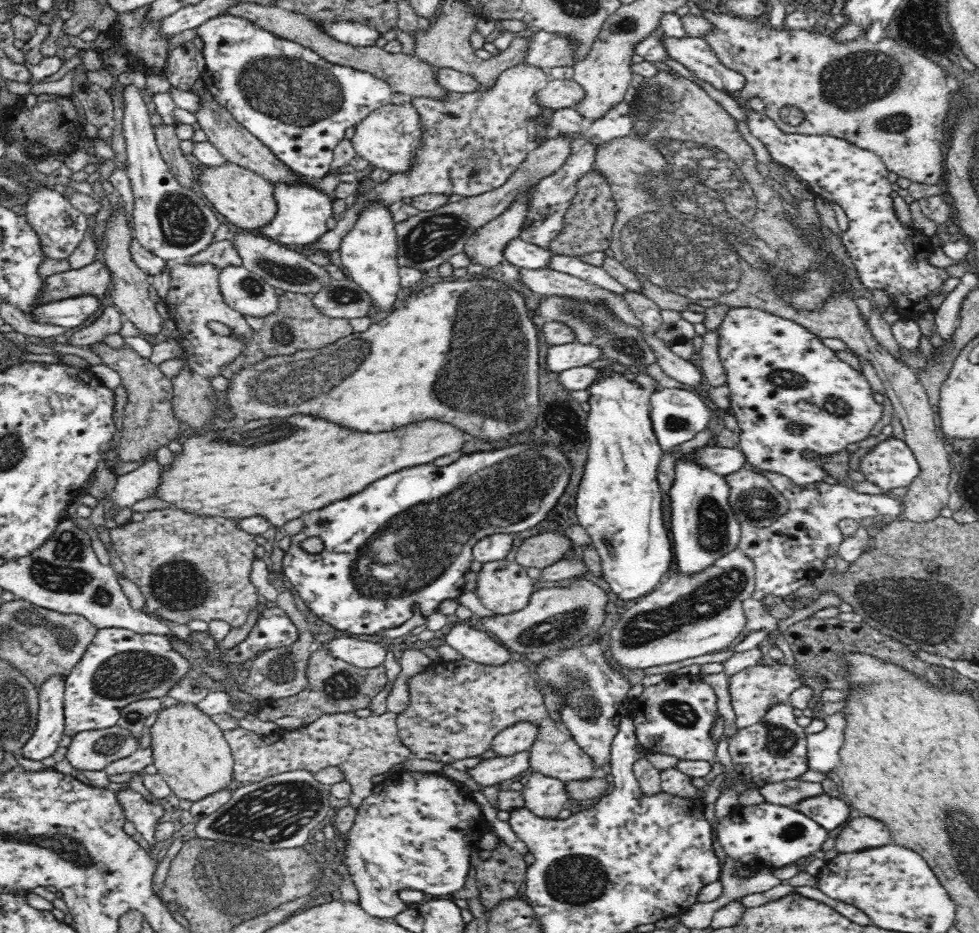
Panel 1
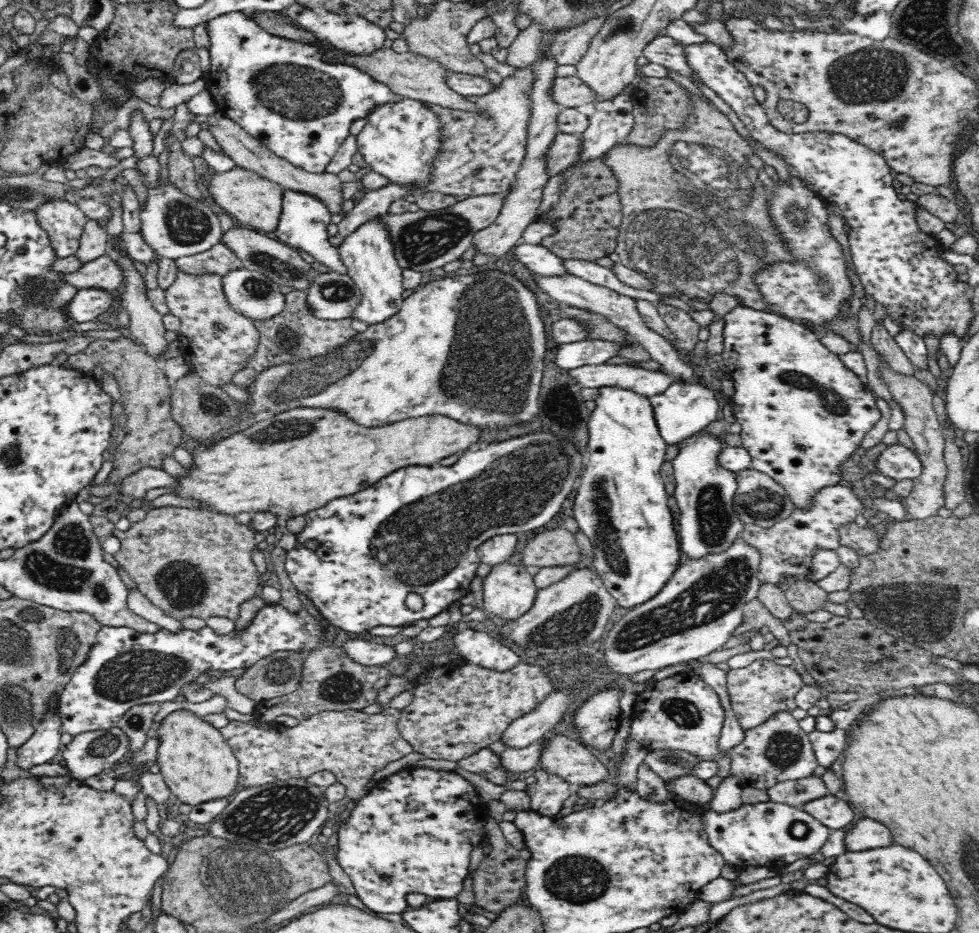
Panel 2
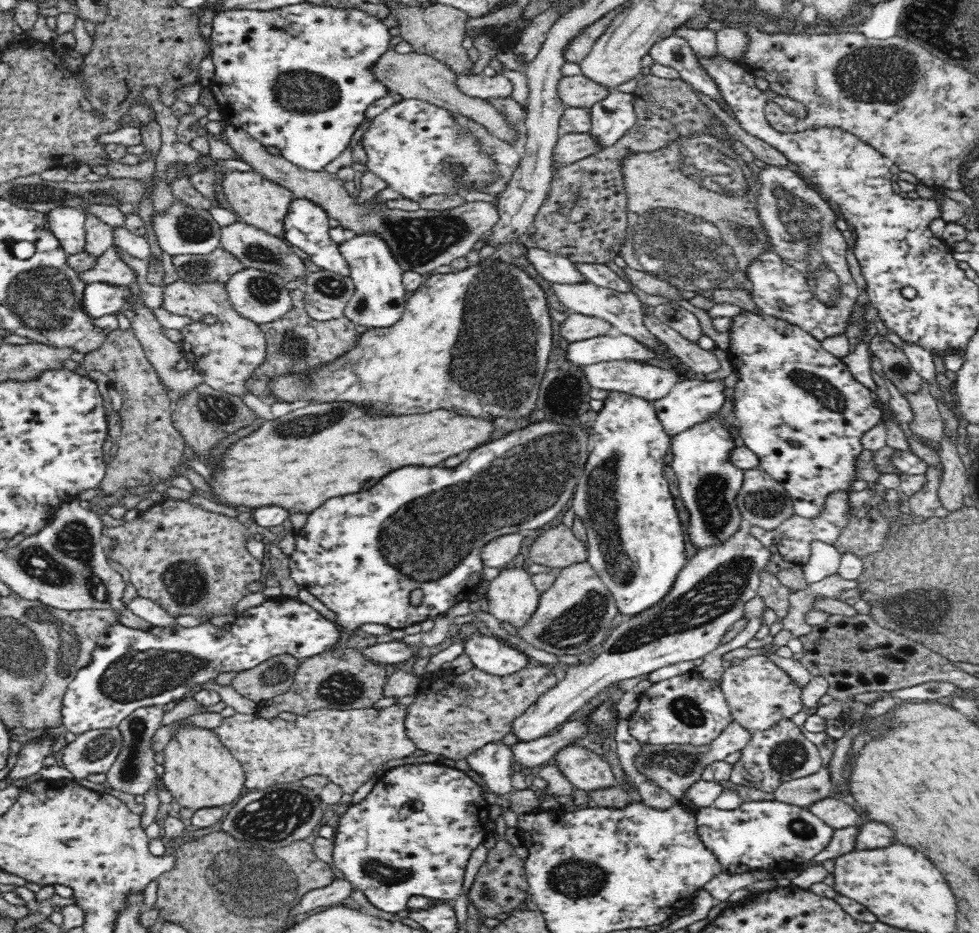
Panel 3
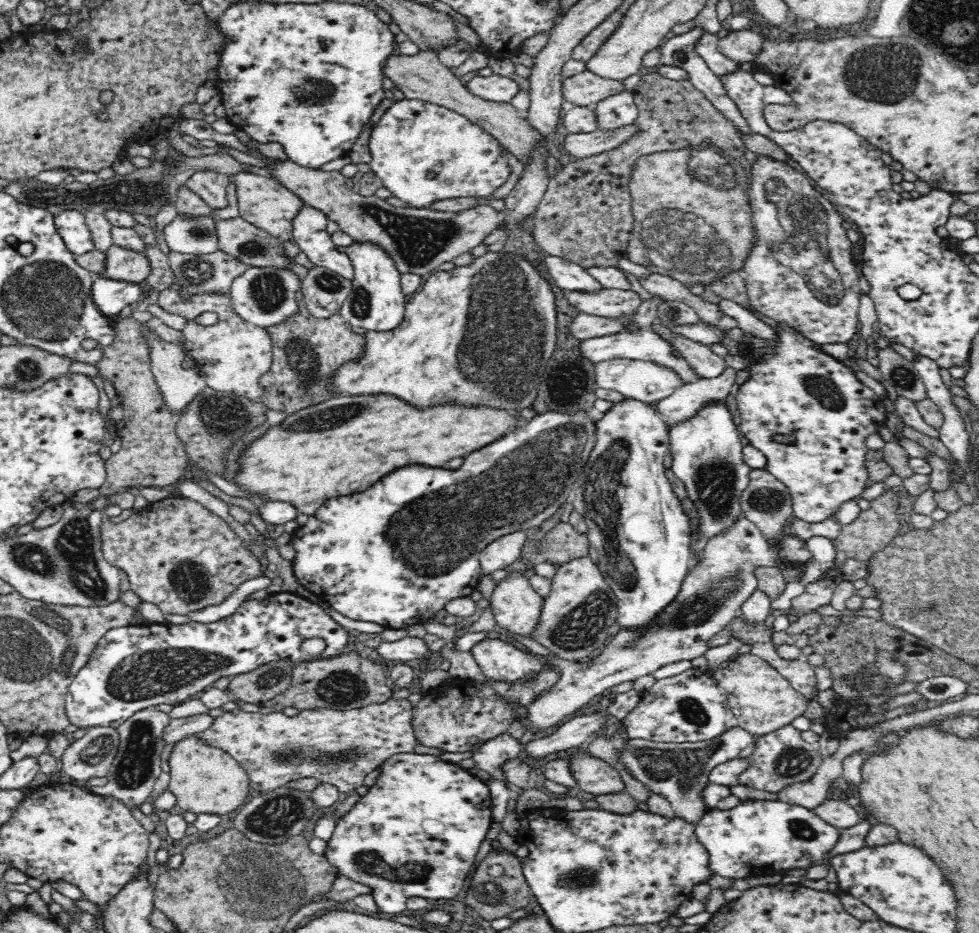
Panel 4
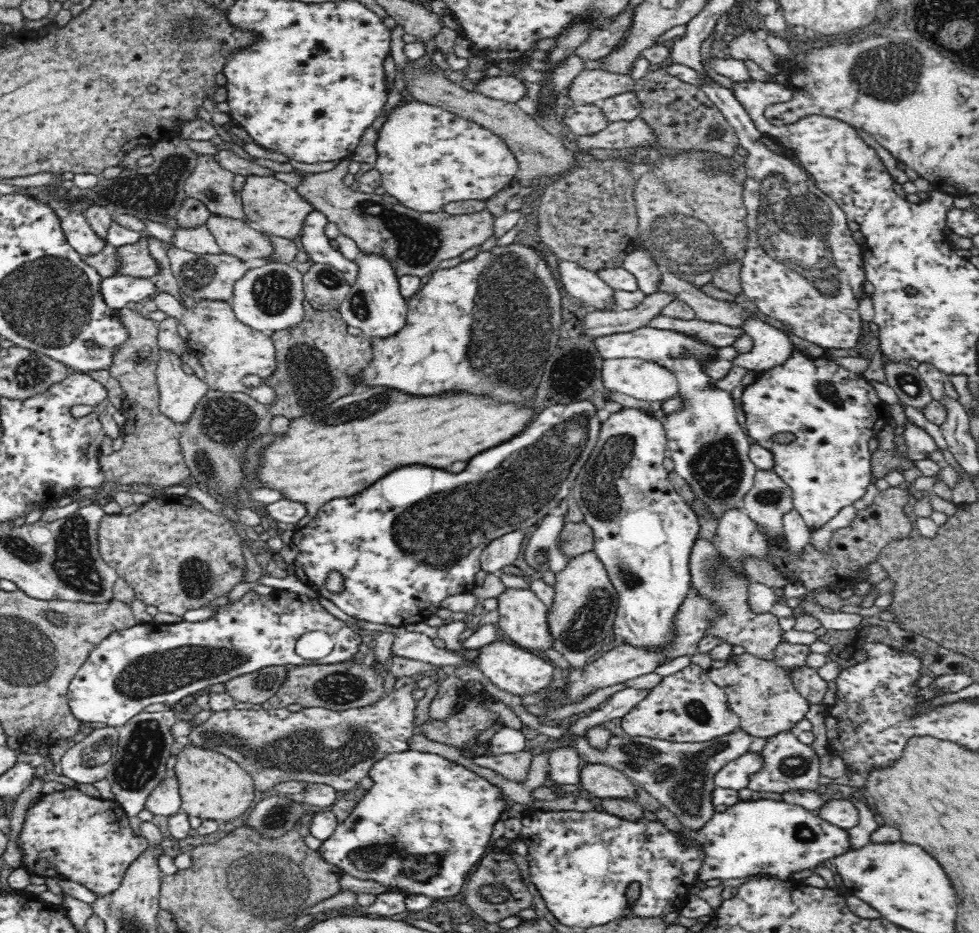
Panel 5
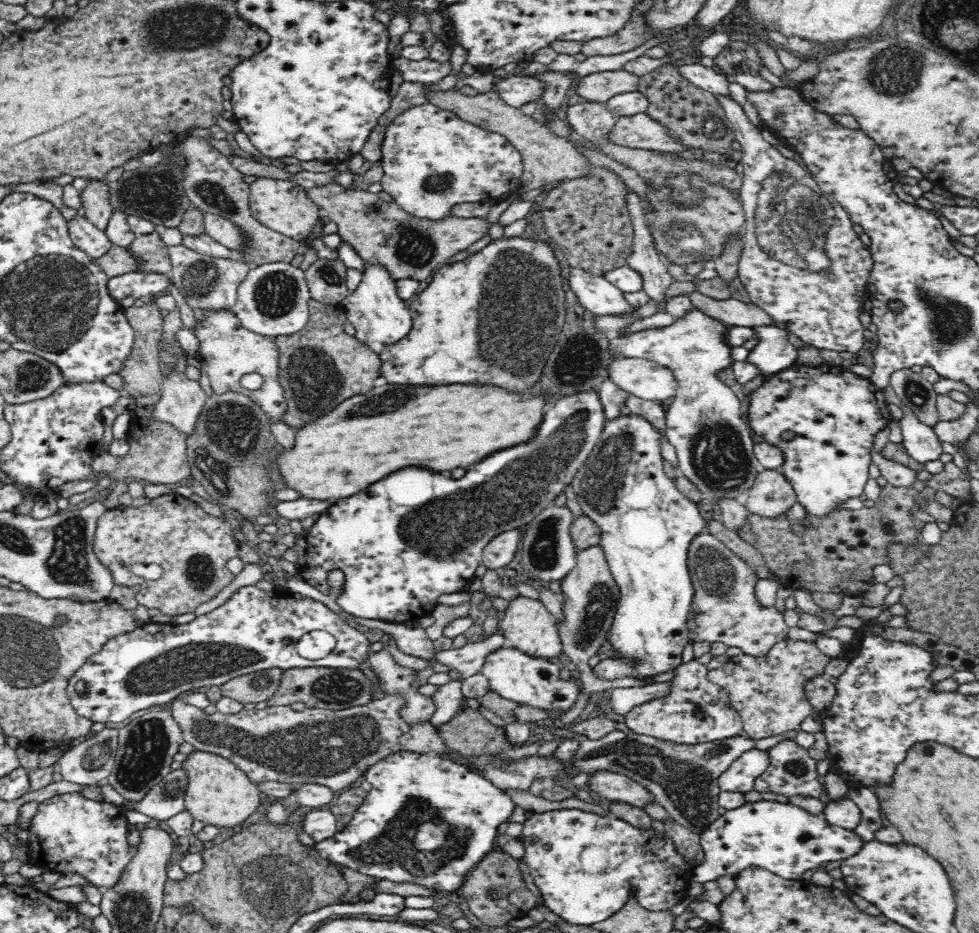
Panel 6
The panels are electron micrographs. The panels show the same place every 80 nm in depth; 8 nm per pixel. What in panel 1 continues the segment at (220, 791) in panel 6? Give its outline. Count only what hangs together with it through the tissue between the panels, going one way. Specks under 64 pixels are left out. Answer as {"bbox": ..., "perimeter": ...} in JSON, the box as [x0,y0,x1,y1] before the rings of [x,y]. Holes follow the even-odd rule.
{"bbox":[149,702,234,802],"perimeter":[[[177,702],[169,707],[161,707],[156,712],[149,734],[152,764],[178,798],[194,802],[228,788],[234,766],[229,744],[223,730],[197,704]]]}

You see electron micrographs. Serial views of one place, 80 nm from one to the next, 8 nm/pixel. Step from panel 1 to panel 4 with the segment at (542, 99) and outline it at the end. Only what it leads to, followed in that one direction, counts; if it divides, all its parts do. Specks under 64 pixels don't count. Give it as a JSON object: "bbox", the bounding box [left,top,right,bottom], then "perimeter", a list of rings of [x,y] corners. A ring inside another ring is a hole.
{"bbox":[562,70,624,107],"perimeter":[[[588,70],[565,78],[562,82],[562,98],[575,106],[592,107],[600,100],[624,91],[622,81],[606,79]]]}

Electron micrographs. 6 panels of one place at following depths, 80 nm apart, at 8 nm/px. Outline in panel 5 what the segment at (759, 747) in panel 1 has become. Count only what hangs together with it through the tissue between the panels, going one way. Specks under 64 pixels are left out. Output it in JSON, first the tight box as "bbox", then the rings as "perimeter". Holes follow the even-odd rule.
{"bbox":[748,730,821,792],"perimeter":[[[784,730],[766,738],[766,744],[759,756],[762,758],[760,770],[750,774],[748,788],[758,792],[788,792],[788,790],[818,790],[821,786],[820,760],[811,745],[800,742],[793,730]]]}

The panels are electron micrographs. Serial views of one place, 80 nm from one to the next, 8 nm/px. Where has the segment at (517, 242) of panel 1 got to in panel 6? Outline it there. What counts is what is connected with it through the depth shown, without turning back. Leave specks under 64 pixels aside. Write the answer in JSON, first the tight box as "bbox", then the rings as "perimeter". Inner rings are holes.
{"bbox":[568,266,634,315],"perimeter":[[[570,266],[568,286],[578,297],[580,304],[595,315],[628,314],[634,307],[624,299],[624,293],[603,276]]]}

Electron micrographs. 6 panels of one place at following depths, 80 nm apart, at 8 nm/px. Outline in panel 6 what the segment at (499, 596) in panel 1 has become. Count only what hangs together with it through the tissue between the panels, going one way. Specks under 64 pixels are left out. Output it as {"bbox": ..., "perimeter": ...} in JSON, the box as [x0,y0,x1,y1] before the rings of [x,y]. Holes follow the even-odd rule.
{"bbox":[500,594,562,658],"perimeter":[[[518,594],[508,600],[508,608],[504,611],[504,618],[500,622],[502,634],[508,640],[508,645],[536,658],[552,658],[562,653],[562,641],[558,635],[555,617],[538,599],[532,599]]]}

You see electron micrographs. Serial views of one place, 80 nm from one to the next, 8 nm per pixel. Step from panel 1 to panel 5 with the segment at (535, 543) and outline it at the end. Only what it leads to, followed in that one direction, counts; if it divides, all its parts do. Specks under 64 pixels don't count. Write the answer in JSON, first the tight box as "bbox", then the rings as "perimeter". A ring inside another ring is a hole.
{"bbox":[559,522,593,560],"perimeter":[[[566,522],[559,534],[559,550],[567,560],[593,550],[592,529],[585,522],[573,524]]]}

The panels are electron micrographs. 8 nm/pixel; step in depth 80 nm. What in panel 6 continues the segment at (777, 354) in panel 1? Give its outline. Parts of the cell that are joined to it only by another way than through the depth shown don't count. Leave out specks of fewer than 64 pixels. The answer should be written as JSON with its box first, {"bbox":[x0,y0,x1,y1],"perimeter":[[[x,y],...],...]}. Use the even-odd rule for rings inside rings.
{"bbox":[746,360,893,518],"perimeter":[[[796,360],[796,364],[765,376],[764,382],[750,393],[746,418],[752,434],[782,451],[782,465],[776,470],[780,470],[793,487],[796,501],[806,510],[806,517],[826,518],[832,512],[844,510],[850,498],[864,497],[870,478],[868,469],[872,464],[870,448],[874,436],[893,420],[888,405],[882,390],[866,377],[826,362],[810,366]],[[788,432],[792,432],[792,438],[784,440],[782,434],[788,436]]]}

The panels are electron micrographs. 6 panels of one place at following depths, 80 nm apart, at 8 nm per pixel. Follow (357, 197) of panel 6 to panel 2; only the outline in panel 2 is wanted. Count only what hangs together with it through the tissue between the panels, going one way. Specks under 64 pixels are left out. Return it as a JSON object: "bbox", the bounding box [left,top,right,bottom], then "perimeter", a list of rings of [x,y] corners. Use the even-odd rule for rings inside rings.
{"bbox":[205,109,511,272],"perimeter":[[[216,109],[211,114],[208,114],[205,123],[207,124],[207,130],[210,131],[220,149],[222,149],[226,156],[234,160],[237,166],[252,170],[256,174],[275,182],[282,188],[305,192],[306,194],[318,197],[328,206],[332,214],[342,213],[342,208],[340,207],[343,201],[342,183],[338,179],[337,174],[327,172],[316,174],[294,166],[292,163],[272,153],[272,150],[269,150],[259,139],[252,137],[237,122],[228,118],[225,112],[220,110]],[[511,188],[504,192],[466,197],[440,210],[418,209],[404,214],[386,213],[383,221],[387,224],[398,264],[402,268],[426,272],[458,260],[470,248],[472,235],[490,226],[498,218],[510,191]]]}

